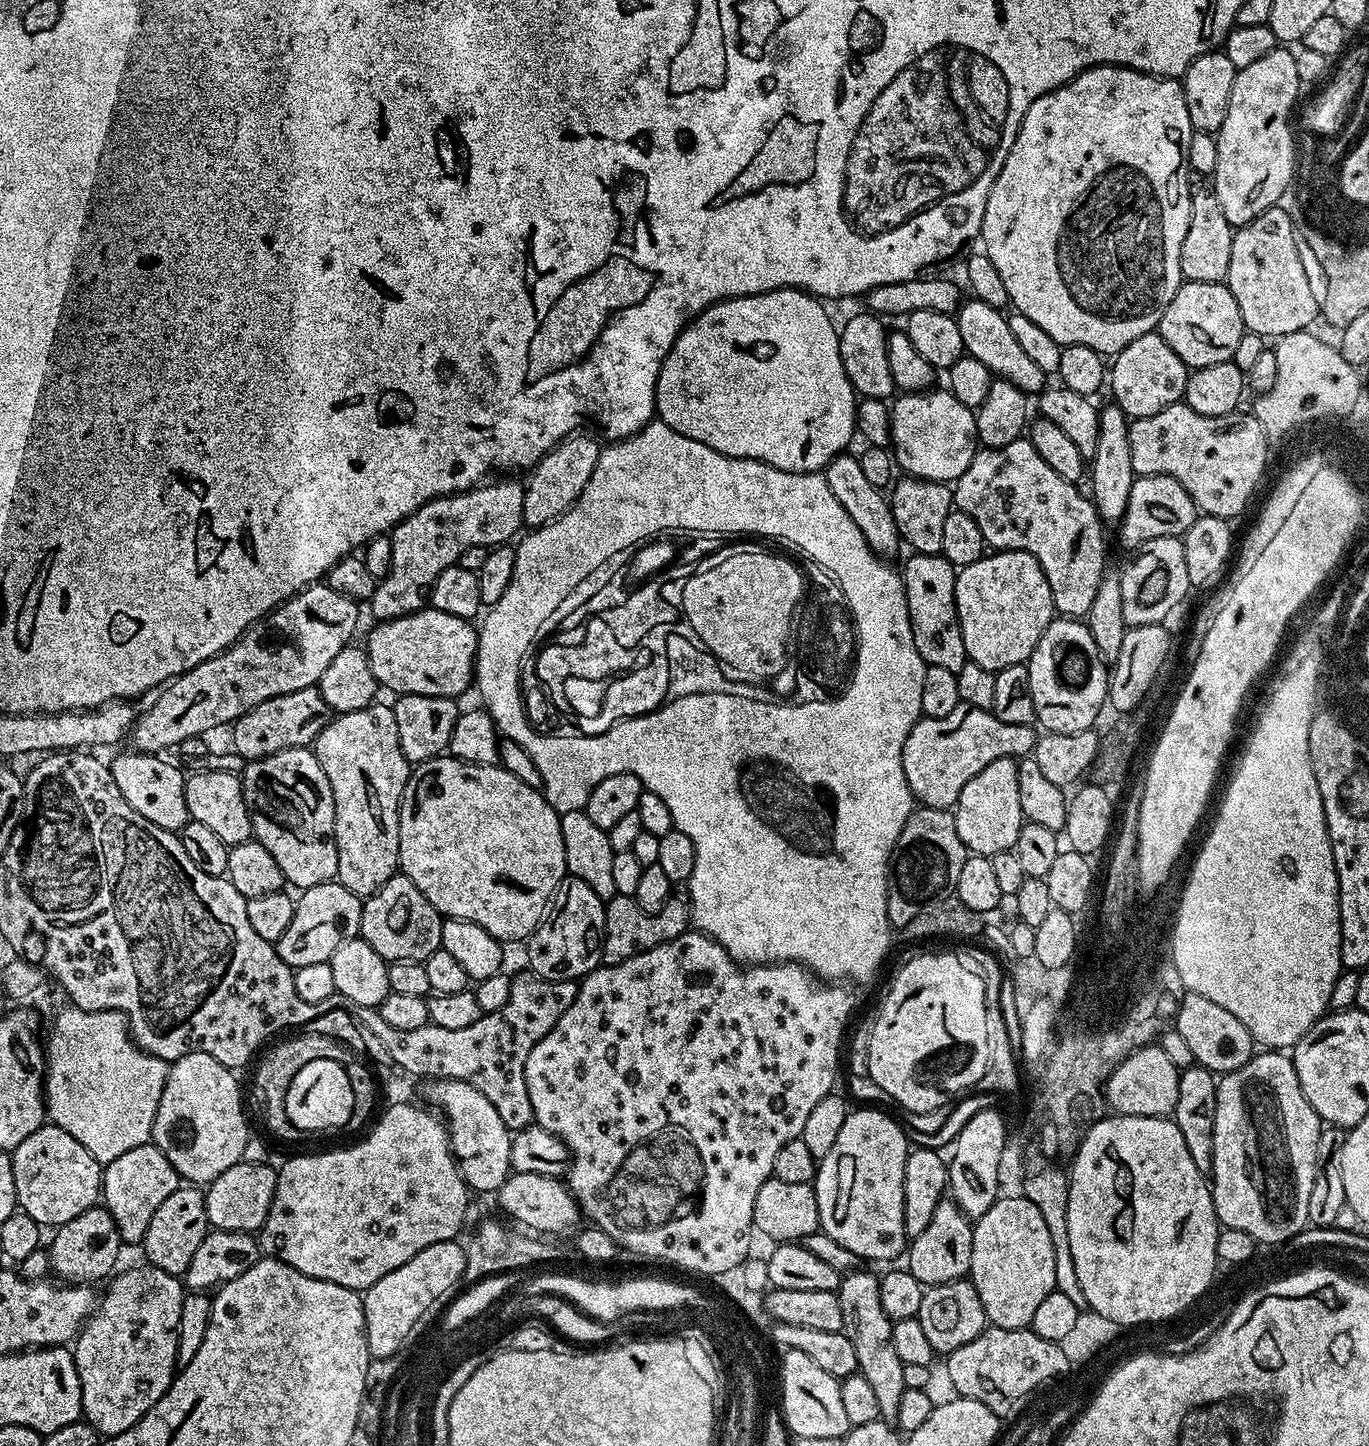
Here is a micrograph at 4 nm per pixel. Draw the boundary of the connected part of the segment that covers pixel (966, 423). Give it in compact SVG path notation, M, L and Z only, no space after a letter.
M925 390L923 392L909 392L895 397L896 405L890 408L892 418L891 451L894 453L895 463L901 473L917 476L920 480L939 480L954 482L970 466L978 451L976 438L976 414L973 409L966 407L954 394L947 390Z

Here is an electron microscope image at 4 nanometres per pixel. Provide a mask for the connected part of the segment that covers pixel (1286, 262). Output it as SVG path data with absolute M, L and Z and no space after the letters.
M1272 205L1248 225L1239 227L1231 242L1230 270L1227 271L1225 283L1242 314L1244 327L1249 332L1270 340L1280 339L1288 333L1307 331L1312 322L1320 316L1320 300L1306 276L1304 264L1298 252L1298 232L1289 212L1282 205Z

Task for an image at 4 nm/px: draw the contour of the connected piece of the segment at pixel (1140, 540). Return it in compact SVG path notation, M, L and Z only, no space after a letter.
M1137 476L1130 490L1126 514L1118 524L1120 540L1128 550L1135 550L1141 544L1150 542L1150 538L1183 537L1184 532L1194 526L1197 515L1197 506L1182 486L1182 482L1169 476Z

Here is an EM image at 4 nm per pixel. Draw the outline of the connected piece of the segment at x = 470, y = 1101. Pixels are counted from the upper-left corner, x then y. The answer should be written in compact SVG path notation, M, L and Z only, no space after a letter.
M438 1080L431 1088L432 1100L437 1104L435 1107L446 1121L448 1143L452 1155L460 1165L465 1184L473 1193L495 1193L512 1172L510 1146L513 1133L502 1122L502 1118L498 1118L498 1110L494 1110L494 1106L490 1106L490 1101L483 1094L478 1094L474 1086L461 1080Z

